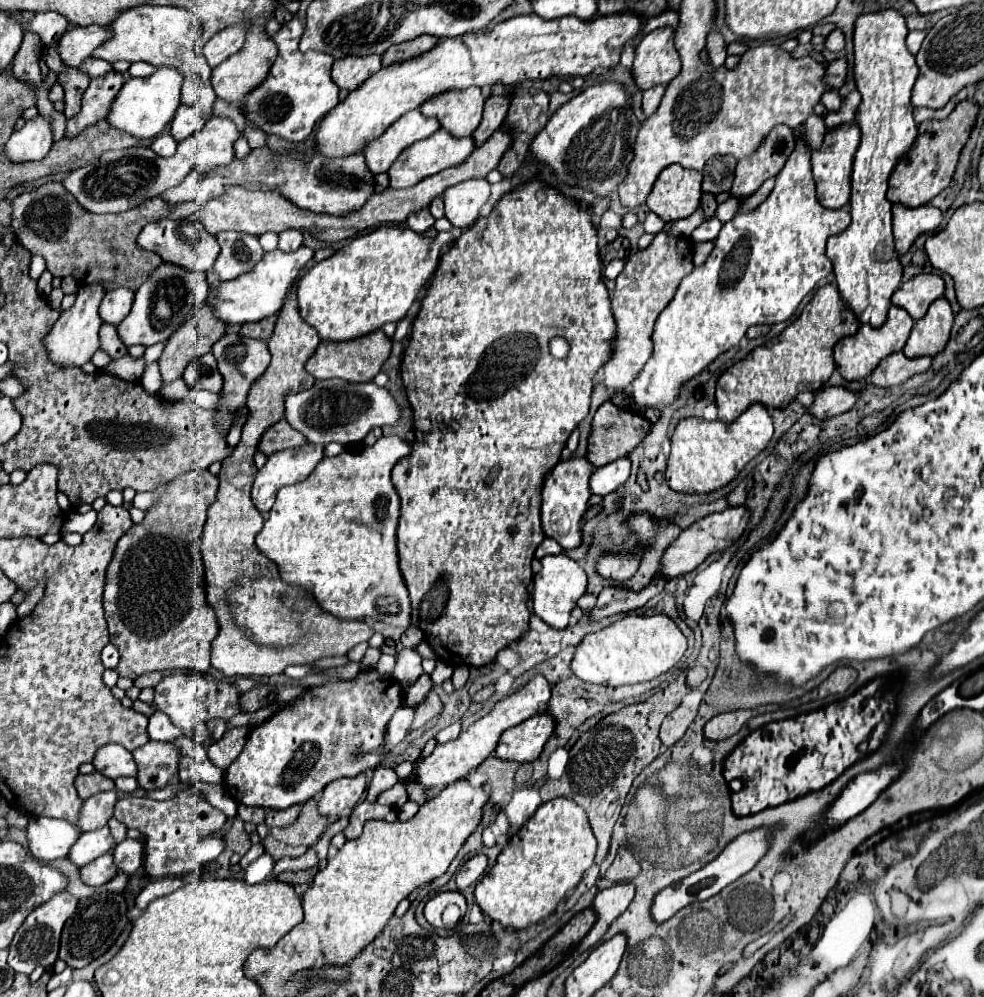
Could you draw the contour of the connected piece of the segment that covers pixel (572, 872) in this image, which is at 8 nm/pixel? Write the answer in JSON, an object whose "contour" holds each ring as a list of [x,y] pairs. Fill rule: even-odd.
{"contour":[[[551,799],[535,811],[535,815],[519,829],[517,835],[513,835],[509,845],[497,857],[495,867],[477,883],[475,901],[491,921],[501,923],[503,927],[513,927],[517,931],[527,929],[529,925],[547,919],[567,897],[567,893],[579,885],[583,873],[595,859],[595,849],[597,841],[589,827],[585,811],[569,799]]]}

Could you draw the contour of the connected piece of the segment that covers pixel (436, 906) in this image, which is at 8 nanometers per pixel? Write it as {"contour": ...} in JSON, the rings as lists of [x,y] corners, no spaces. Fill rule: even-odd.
{"contour":[[[441,891],[441,893],[437,893],[435,897],[431,897],[429,901],[427,901],[427,905],[425,905],[425,919],[433,925],[433,927],[437,927],[437,929],[443,929],[443,921],[441,921],[441,913],[443,913],[443,909],[447,907],[447,905],[451,905],[451,903],[455,903],[455,905],[459,905],[463,911],[465,911],[465,897],[459,893],[459,891]]]}

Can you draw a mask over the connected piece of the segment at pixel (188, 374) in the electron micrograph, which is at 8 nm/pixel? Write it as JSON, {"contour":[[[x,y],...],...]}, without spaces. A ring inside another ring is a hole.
{"contour":[[[207,353],[195,361],[191,361],[183,373],[183,379],[189,387],[201,387],[211,393],[219,393],[223,387],[223,377],[217,371],[217,361],[213,353]]]}

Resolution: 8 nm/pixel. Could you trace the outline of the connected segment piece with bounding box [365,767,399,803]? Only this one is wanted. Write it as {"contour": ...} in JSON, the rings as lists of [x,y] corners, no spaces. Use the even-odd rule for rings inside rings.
{"contour":[[[377,767],[377,769],[373,771],[369,783],[367,783],[365,801],[377,803],[377,797],[379,797],[383,791],[391,789],[393,785],[397,785],[397,783],[399,783],[399,777],[395,775],[393,769],[389,769],[389,767]]]}

